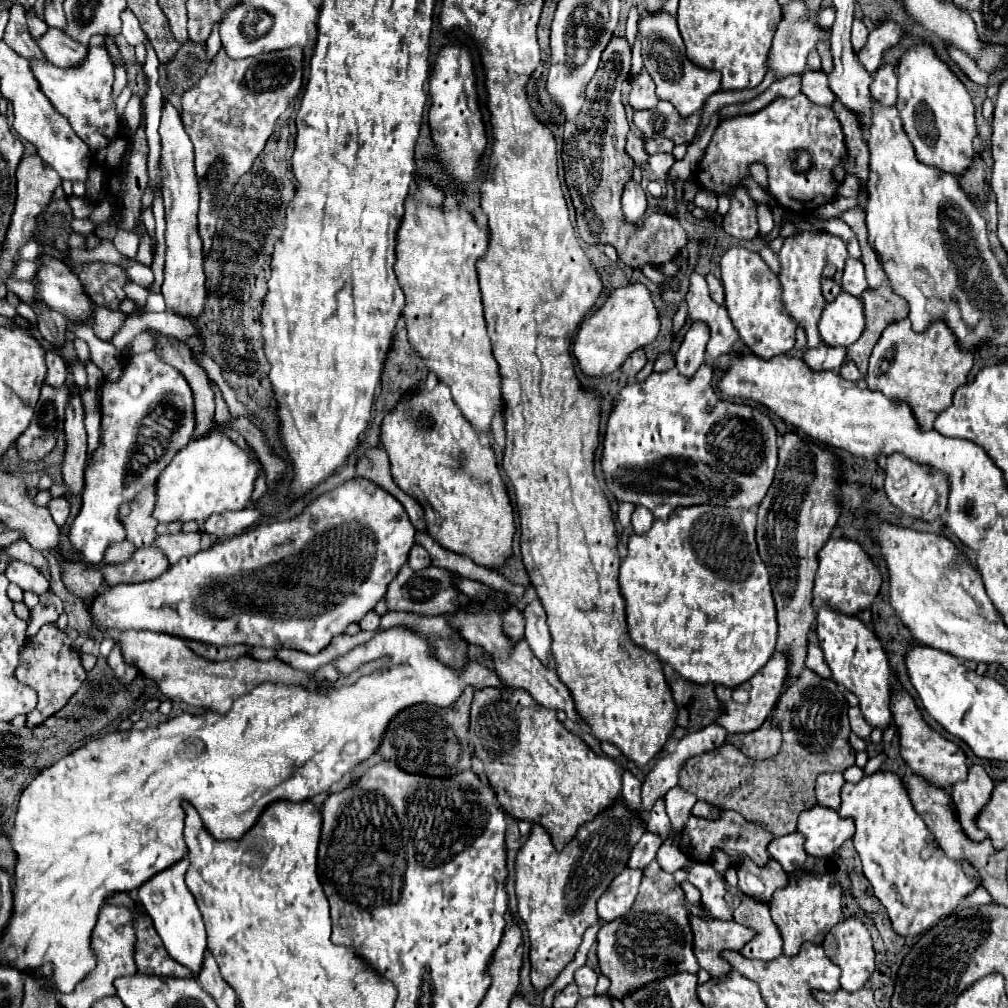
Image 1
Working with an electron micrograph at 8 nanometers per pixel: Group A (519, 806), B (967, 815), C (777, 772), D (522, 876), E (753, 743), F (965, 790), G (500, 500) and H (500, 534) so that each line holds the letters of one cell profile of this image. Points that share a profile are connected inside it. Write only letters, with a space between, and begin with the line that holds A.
A
B F
C
D
E
G H

